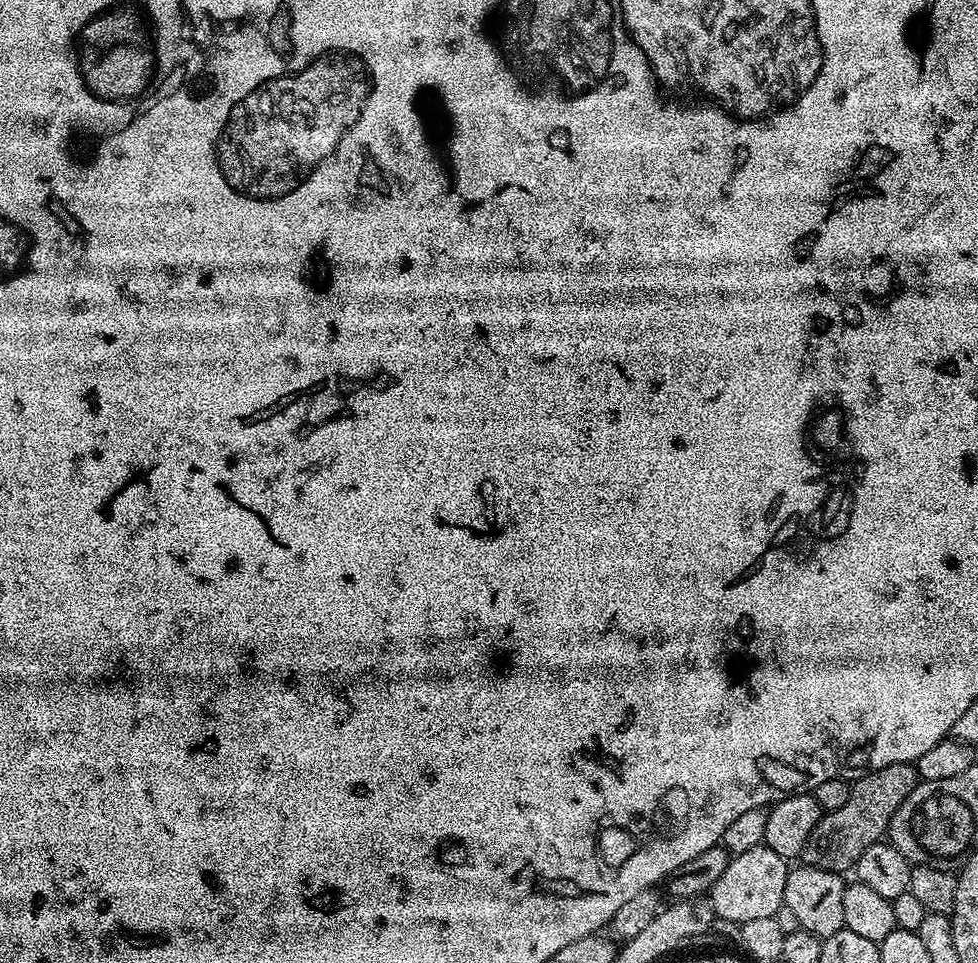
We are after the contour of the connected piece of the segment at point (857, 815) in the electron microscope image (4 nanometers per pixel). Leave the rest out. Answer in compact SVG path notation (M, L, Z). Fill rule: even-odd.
M891 764L882 766L882 770L867 772L852 784L846 806L838 806L838 810L821 815L812 836L806 838L806 846L800 851L799 859L813 868L841 874L847 873L847 868L848 871L855 869L858 858L862 858L862 854L866 854L870 846L885 839L898 806L906 802L917 783L916 769L912 764Z

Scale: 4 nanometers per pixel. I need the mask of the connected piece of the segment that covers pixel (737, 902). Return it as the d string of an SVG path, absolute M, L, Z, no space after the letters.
M765 843L745 852L735 853L729 859L726 870L722 870L722 878L714 882L710 893L715 919L739 926L751 922L753 918L775 916L776 911L784 907L784 891L789 871L789 861L774 854L774 850L770 850Z

